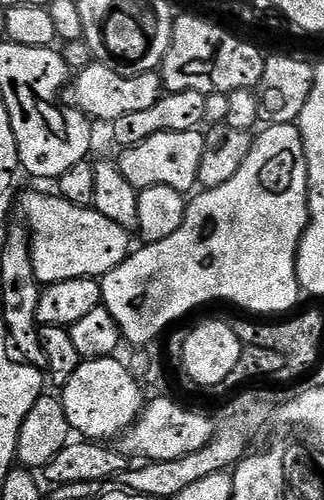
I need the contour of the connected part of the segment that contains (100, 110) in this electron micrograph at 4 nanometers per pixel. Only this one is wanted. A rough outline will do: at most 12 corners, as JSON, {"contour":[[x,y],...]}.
{"contour":[[92,61],[68,82],[65,103],[110,125],[157,105],[155,71],[121,76]]}

